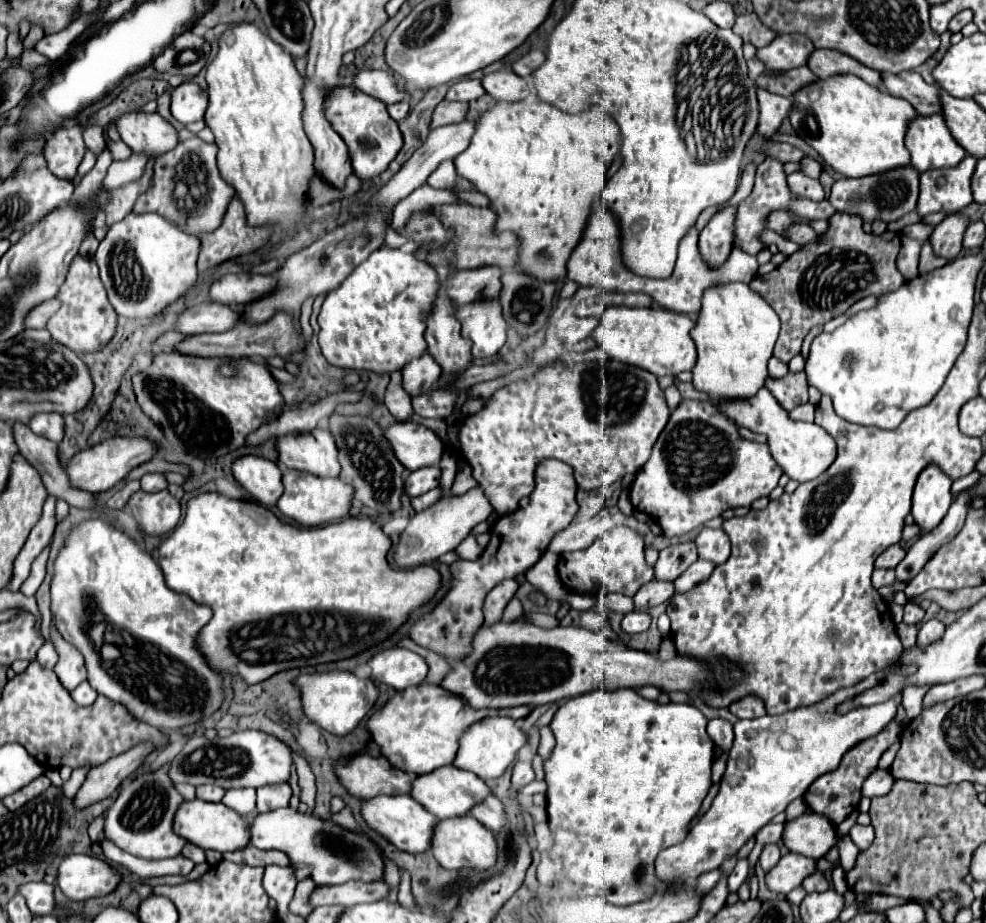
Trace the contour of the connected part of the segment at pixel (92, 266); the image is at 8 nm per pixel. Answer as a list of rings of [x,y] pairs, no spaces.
[[[79,255],[73,259],[67,279],[57,293],[57,299],[63,301],[63,307],[49,319],[47,325],[47,331],[57,343],[69,347],[75,353],[89,353],[99,351],[113,337],[117,313],[113,307],[109,307],[107,291],[101,283],[97,263],[93,259],[83,259]]]

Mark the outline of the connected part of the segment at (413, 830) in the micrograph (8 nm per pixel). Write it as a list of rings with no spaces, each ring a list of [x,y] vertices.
[[[379,795],[375,799],[363,801],[363,817],[371,829],[379,831],[397,849],[407,851],[407,853],[429,853],[431,841],[435,835],[435,827],[439,823],[439,819],[435,815],[431,815],[421,803],[413,801],[411,795],[397,795],[397,797]]]

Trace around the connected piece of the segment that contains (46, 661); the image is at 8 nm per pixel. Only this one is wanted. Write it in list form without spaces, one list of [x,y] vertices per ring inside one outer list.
[[[45,641],[43,647],[41,647],[39,653],[37,653],[37,661],[39,661],[43,667],[53,669],[53,667],[57,665],[57,659],[59,659],[59,655],[57,655],[53,643],[51,643],[51,641]]]

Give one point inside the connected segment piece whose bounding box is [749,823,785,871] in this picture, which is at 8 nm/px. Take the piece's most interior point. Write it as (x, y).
(770, 833)

